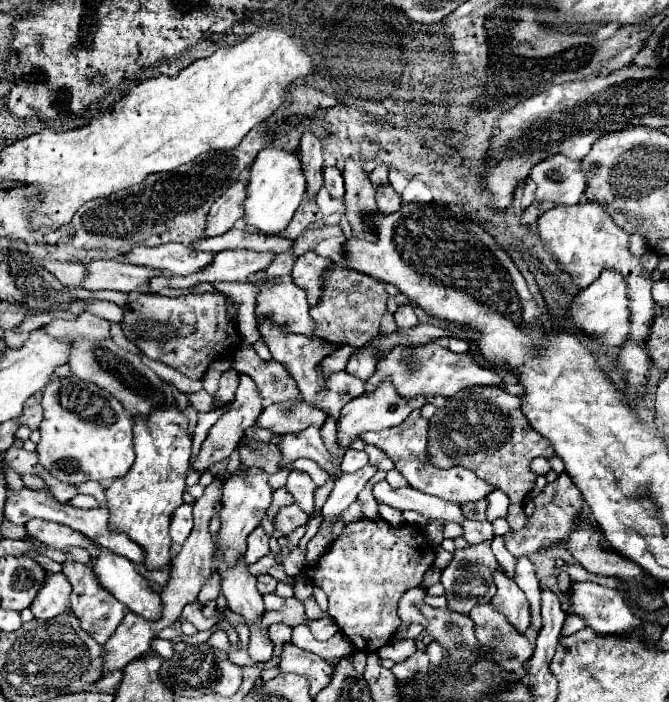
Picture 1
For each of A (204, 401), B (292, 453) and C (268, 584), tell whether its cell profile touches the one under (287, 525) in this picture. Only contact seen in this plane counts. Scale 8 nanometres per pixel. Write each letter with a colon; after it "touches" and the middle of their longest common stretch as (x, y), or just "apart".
A: apart
B: apart
C: apart

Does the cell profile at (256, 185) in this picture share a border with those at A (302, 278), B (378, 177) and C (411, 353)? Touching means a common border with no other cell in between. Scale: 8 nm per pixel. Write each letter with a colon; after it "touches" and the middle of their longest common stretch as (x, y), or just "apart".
A: apart
B: apart
C: apart

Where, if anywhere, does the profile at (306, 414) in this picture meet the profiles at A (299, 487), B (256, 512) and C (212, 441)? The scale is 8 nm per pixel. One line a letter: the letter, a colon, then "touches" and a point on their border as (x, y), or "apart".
A: apart
B: apart
C: touches (259, 414)

